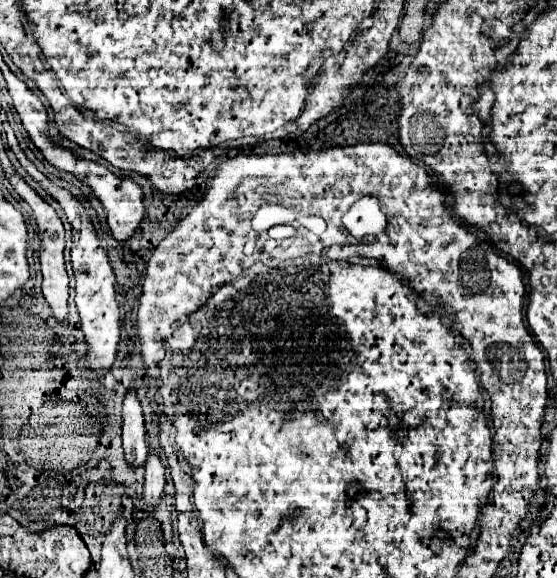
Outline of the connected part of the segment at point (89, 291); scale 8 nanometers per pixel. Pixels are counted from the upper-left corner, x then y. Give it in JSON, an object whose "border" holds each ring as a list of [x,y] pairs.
{"border":[[[27,159],[27,163],[21,163],[27,173],[41,183],[41,187],[59,201],[59,205],[63,207],[71,227],[73,227],[73,249],[71,249],[71,263],[73,263],[73,273],[75,273],[75,303],[77,303],[77,311],[81,317],[81,329],[85,333],[85,339],[89,343],[87,349],[87,361],[85,367],[91,367],[99,373],[99,377],[113,365],[115,355],[117,355],[117,343],[119,343],[119,303],[115,299],[115,273],[111,269],[111,261],[107,255],[107,249],[101,247],[101,241],[97,237],[97,231],[87,215],[87,209],[83,207],[83,201],[79,201],[77,197],[71,195],[71,191],[57,187],[53,181],[49,181],[37,167],[33,161]]]}

